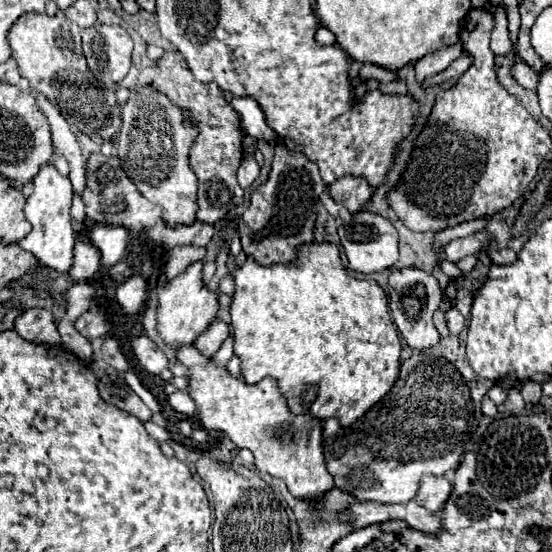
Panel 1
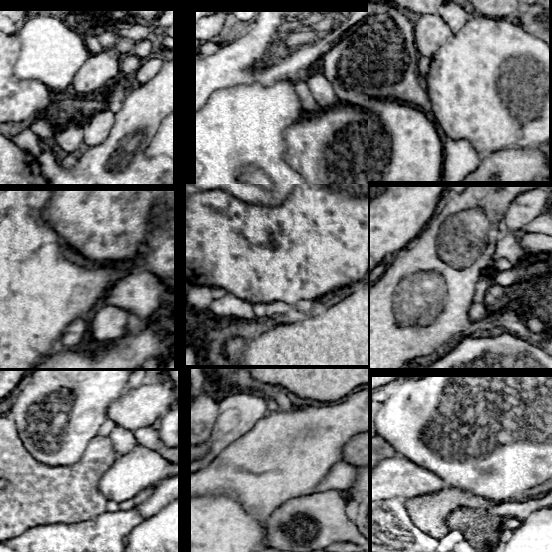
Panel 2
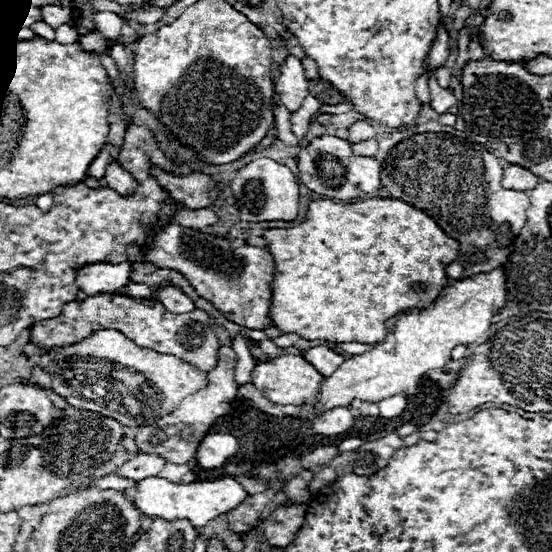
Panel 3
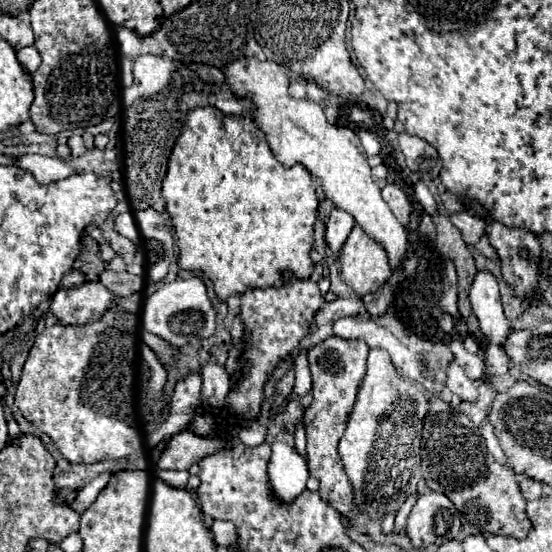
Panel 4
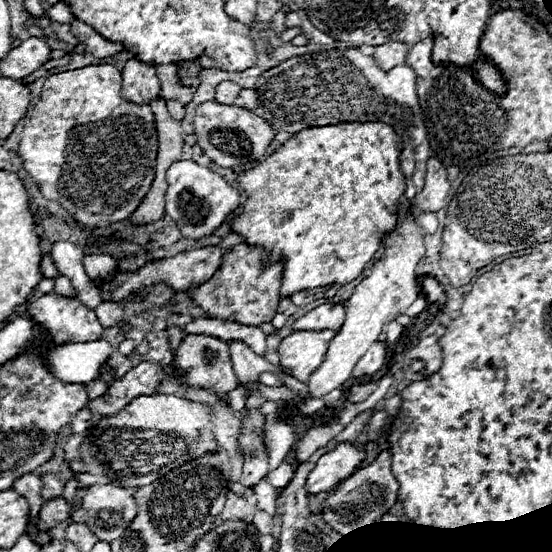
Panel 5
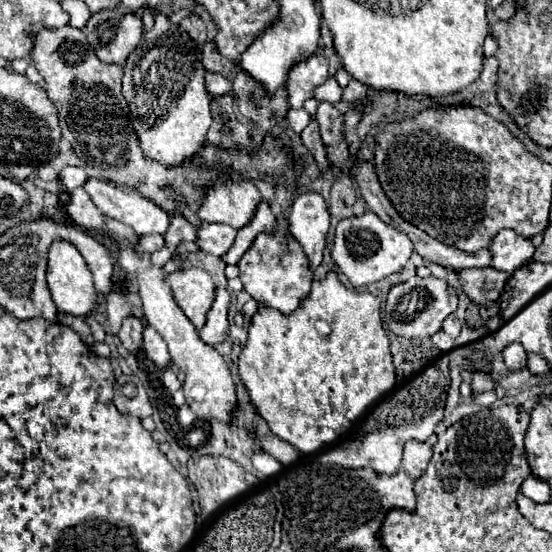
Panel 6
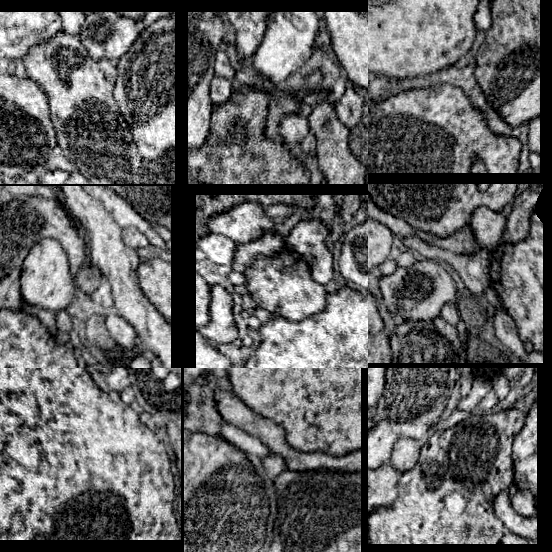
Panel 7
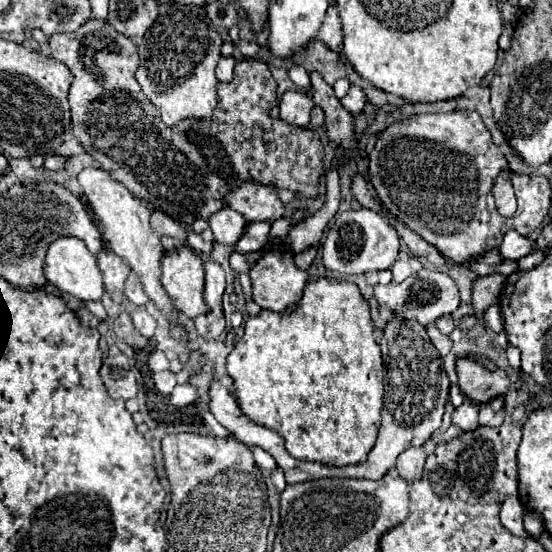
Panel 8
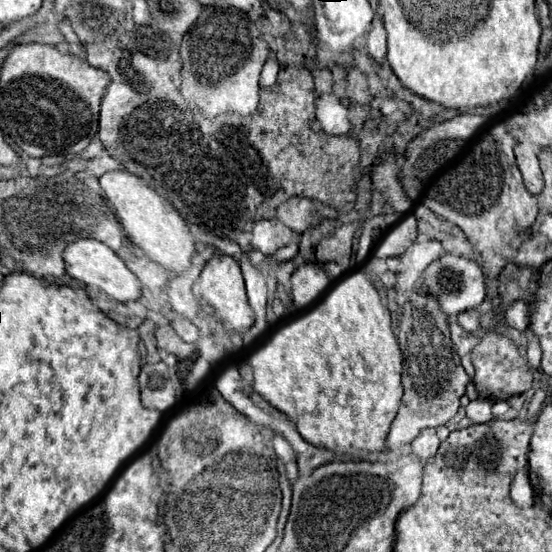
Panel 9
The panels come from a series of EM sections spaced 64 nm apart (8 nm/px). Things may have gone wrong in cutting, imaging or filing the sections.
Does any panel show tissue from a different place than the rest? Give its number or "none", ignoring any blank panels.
2

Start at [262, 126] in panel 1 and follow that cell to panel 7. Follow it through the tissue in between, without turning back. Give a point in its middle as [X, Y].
[292, 31]

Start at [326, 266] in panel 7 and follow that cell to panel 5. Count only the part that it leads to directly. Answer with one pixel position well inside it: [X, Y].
[184, 270]

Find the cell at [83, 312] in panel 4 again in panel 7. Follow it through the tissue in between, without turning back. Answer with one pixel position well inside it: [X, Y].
[487, 226]

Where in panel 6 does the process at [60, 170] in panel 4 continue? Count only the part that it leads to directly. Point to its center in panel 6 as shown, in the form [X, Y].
[516, 358]

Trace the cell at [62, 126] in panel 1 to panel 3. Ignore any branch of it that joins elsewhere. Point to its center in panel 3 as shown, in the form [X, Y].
[140, 466]

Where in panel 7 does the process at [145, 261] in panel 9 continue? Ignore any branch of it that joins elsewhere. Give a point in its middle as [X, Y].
[89, 278]

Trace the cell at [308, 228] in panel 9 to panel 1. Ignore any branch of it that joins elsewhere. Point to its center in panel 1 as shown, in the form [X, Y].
[215, 156]

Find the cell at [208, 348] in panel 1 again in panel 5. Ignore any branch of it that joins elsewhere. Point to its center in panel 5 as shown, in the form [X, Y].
[324, 315]

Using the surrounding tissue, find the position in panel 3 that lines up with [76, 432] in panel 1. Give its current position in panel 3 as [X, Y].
[402, 511]

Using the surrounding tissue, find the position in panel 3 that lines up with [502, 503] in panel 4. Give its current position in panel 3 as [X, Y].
[21, 481]

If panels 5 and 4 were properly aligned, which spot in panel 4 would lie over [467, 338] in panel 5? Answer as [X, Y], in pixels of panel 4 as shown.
[419, 112]

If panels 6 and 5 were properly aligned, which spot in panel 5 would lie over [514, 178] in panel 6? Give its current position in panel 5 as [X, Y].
[73, 104]

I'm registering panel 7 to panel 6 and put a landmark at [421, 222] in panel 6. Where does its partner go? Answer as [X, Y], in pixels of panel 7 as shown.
[399, 209]

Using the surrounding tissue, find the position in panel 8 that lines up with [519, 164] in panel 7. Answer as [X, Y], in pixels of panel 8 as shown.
[548, 197]

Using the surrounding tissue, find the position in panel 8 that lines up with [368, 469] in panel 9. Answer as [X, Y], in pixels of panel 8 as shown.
[354, 484]

